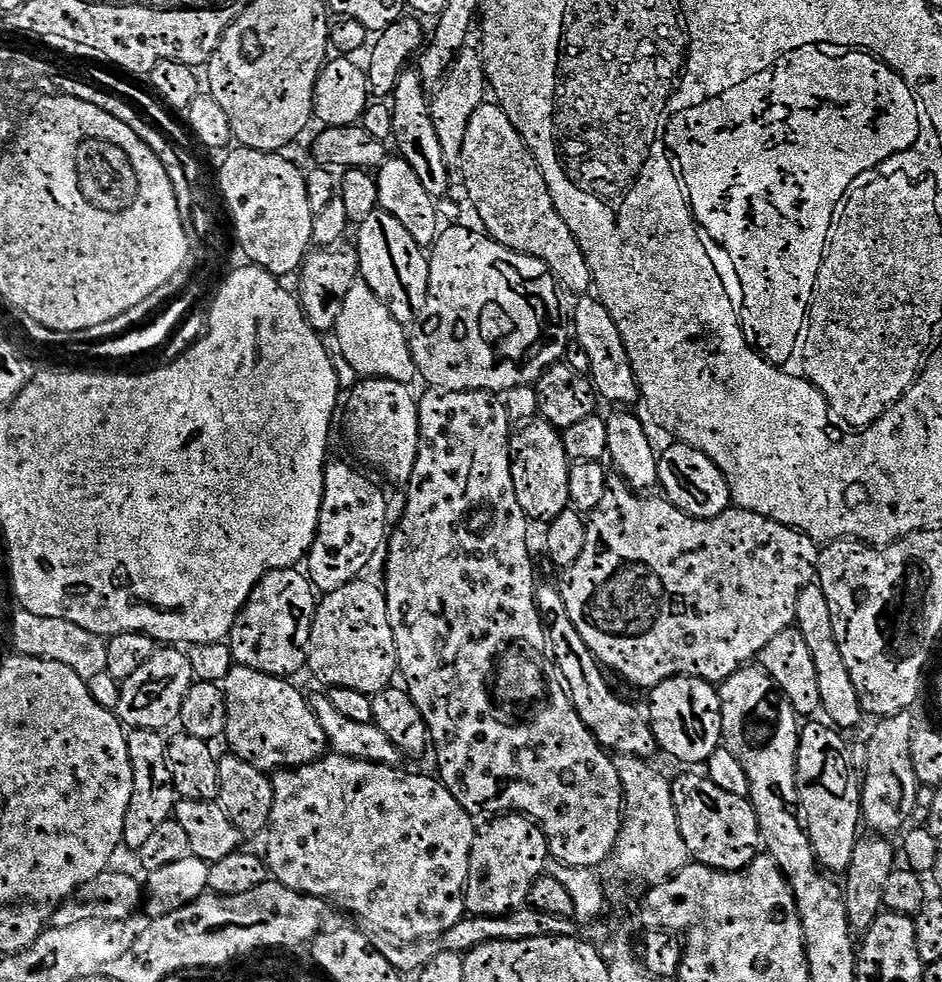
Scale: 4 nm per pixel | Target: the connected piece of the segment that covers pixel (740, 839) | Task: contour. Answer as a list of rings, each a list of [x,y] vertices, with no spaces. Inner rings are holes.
[[[704,774],[675,777],[672,780],[672,797],[678,814],[678,826],[682,830],[682,838],[688,847],[689,857],[695,863],[716,868],[719,872],[739,872],[756,859],[762,848],[760,823],[751,803],[745,797],[726,794],[722,786],[714,786],[714,782]]]

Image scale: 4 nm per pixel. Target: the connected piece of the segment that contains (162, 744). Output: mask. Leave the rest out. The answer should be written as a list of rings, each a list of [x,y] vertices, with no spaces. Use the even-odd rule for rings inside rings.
[[[145,728],[129,731],[128,749],[134,770],[134,794],[126,816],[123,847],[139,850],[150,842],[150,838],[160,826],[173,819],[178,797],[168,765],[168,740],[161,733],[151,732]]]

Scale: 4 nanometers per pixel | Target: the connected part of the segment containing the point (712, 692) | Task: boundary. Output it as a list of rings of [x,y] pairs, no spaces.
[[[676,676],[651,689],[650,696],[652,705],[648,712],[646,708],[646,716],[661,753],[684,764],[704,766],[715,752],[721,751],[725,739],[720,694],[709,681],[696,676]]]

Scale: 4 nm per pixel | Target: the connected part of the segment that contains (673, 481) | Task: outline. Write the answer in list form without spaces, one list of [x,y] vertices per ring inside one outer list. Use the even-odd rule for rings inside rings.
[[[672,442],[665,452],[663,449],[659,453],[659,458],[659,487],[664,488],[663,495],[678,510],[693,516],[695,520],[713,520],[723,516],[733,507],[728,480],[722,474],[720,467],[709,456],[702,454],[702,450],[692,448],[689,444]]]

